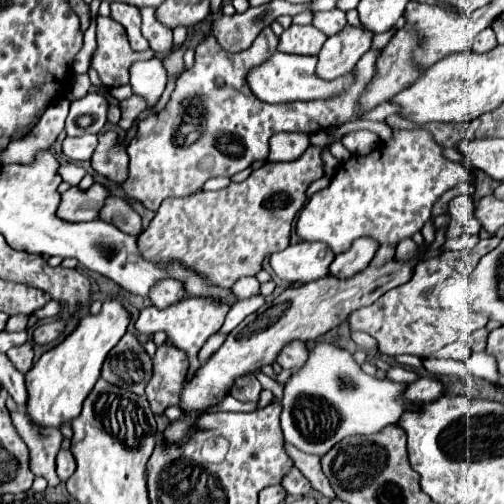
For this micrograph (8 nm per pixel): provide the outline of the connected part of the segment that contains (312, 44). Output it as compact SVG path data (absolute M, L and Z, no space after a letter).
M291 25L279 37L279 51L295 55L317 55L325 39L327 35L317 31L313 25Z

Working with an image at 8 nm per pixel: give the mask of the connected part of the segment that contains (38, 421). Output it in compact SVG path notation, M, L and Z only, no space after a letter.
M105 301L99 315L87 315L81 319L77 329L57 347L41 355L41 359L25 375L27 385L27 413L37 427L61 427L73 421L83 407L85 397L99 379L101 365L107 353L125 335L131 315L119 301Z

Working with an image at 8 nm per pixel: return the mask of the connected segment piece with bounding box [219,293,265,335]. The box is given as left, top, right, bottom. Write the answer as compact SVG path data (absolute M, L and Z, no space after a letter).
M257 293L257 295L249 297L249 299L245 299L245 301L235 303L235 305L229 309L229 313L227 313L227 317L225 317L225 323L223 323L223 327L219 329L219 333L223 333L223 335L231 333L247 315L251 315L253 311L257 311L263 303L265 303L265 295L263 295L263 293Z

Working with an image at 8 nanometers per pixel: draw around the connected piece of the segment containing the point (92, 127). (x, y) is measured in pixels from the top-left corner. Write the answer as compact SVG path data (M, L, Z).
M91 91L81 99L71 101L71 109L65 121L67 135L85 135L85 133L99 133L107 123L109 111L109 93L105 91Z

